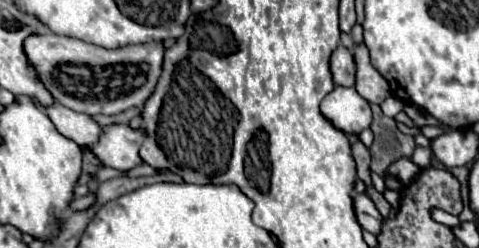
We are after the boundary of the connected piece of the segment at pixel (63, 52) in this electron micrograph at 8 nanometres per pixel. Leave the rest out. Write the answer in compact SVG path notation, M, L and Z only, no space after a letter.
M51 32L29 36L25 40L25 54L59 104L91 116L119 114L129 108L143 106L157 84L163 64L161 42L105 50L75 38L55 36Z

